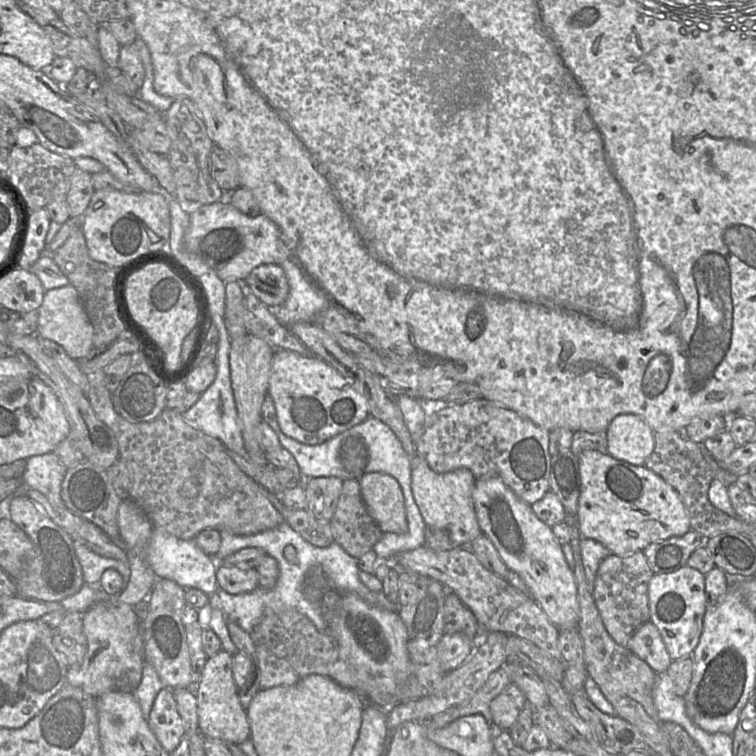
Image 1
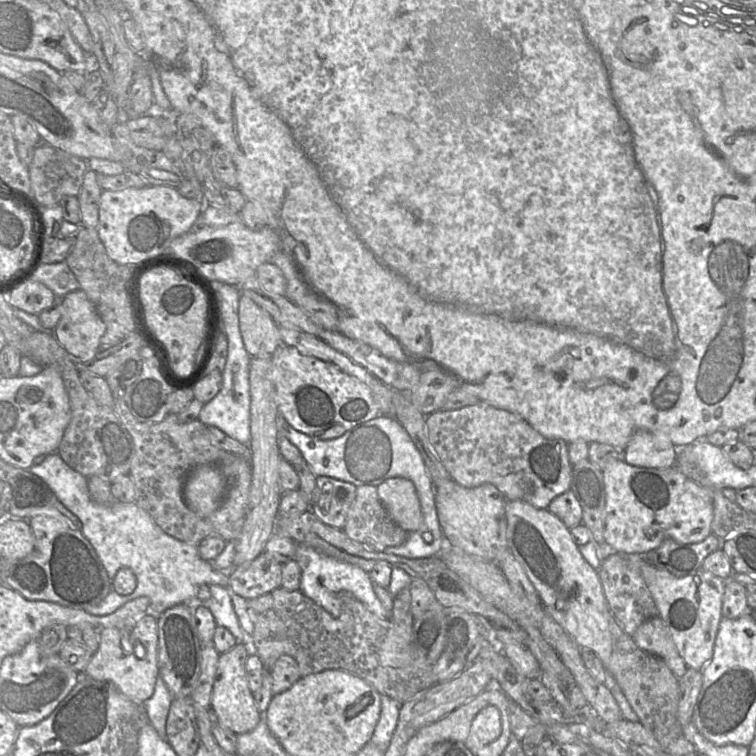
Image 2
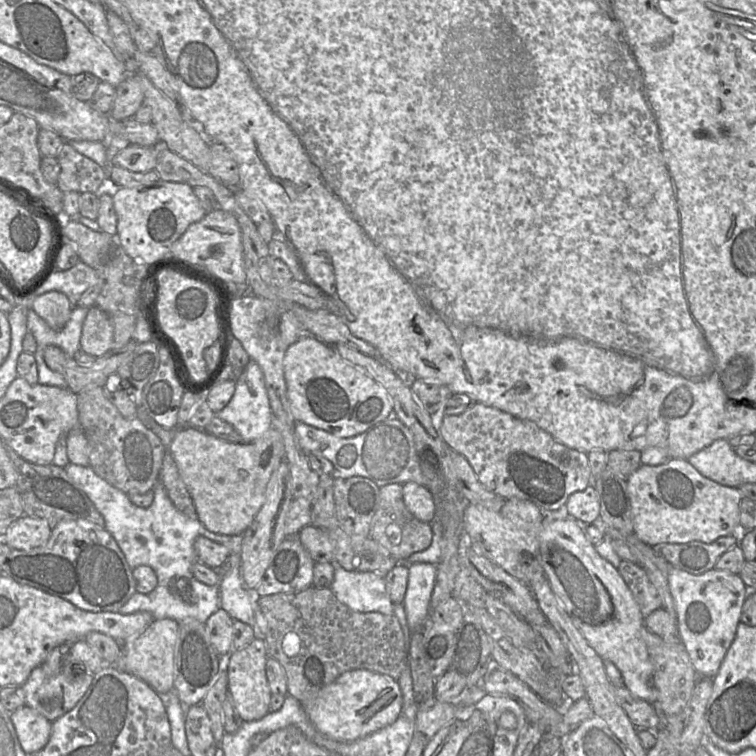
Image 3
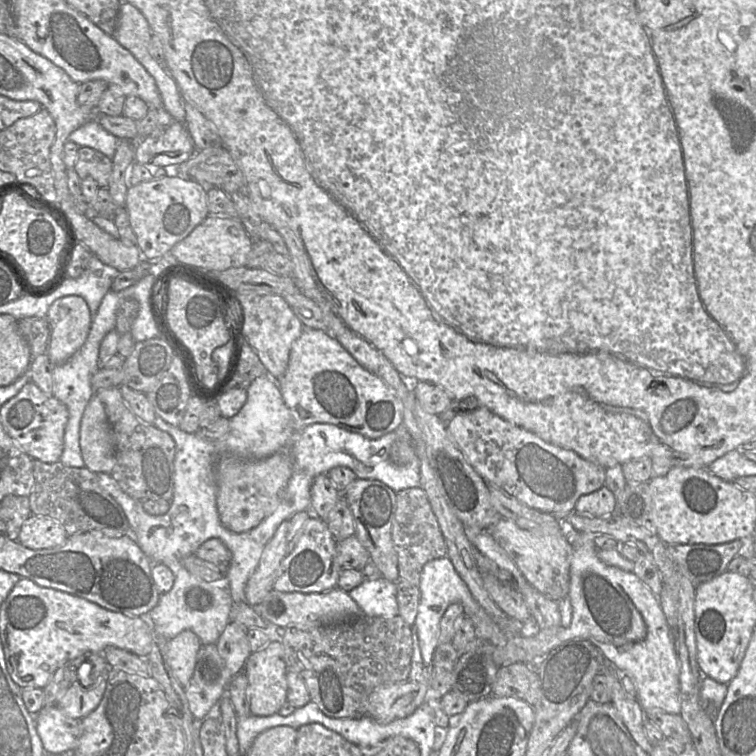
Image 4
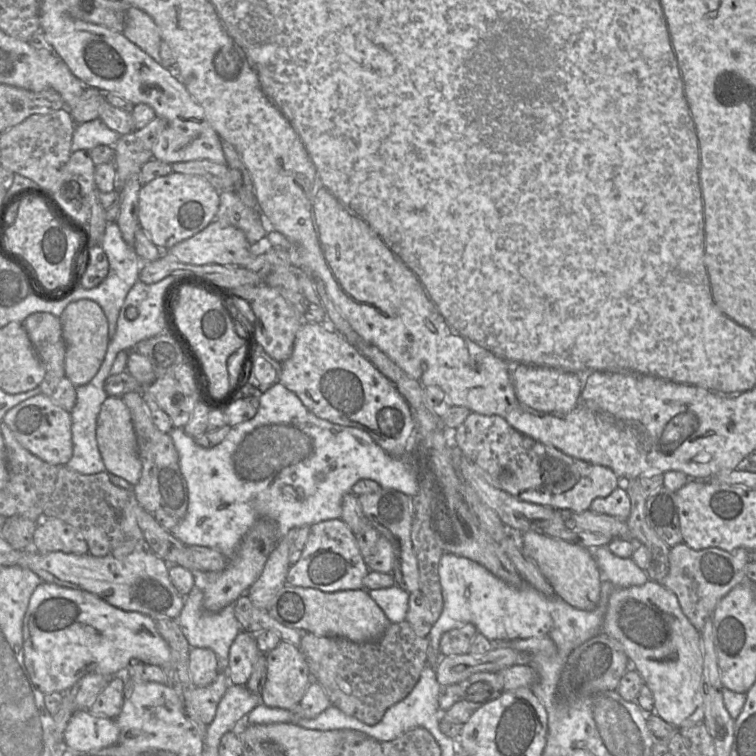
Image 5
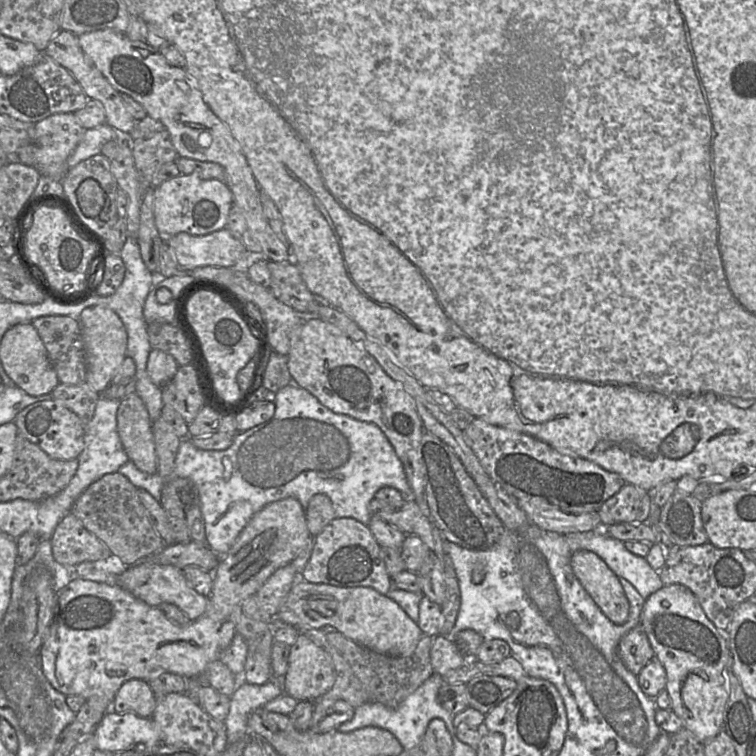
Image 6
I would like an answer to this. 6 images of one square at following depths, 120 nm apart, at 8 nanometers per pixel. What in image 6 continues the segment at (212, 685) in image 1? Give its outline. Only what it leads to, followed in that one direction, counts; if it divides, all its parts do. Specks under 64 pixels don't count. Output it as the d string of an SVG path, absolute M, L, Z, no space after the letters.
M301 633L291 645L287 671L280 682L283 694L298 702L313 701L328 692L335 681L331 656Z

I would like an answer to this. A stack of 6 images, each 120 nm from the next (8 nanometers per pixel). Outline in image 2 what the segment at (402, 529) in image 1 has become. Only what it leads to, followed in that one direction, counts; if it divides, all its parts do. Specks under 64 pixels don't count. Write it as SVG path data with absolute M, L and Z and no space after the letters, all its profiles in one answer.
M401 477L390 478L376 488L378 496L391 519L406 532L416 532L423 538L423 534L418 532L423 523L421 507L412 481Z

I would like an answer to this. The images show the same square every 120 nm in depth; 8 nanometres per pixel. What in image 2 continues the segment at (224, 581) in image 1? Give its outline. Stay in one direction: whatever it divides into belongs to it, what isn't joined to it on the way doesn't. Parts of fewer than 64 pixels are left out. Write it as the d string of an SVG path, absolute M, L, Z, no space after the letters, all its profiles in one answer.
M263 553L257 559L226 572L227 588L246 599L256 599L281 587L283 564Z

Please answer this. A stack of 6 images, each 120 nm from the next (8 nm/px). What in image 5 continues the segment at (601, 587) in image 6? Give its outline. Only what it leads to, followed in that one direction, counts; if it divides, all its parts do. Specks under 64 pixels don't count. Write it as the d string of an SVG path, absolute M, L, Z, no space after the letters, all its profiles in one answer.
M524 532L521 536L523 552L551 584L555 596L581 610L591 611L598 607L604 579L588 549L539 532Z

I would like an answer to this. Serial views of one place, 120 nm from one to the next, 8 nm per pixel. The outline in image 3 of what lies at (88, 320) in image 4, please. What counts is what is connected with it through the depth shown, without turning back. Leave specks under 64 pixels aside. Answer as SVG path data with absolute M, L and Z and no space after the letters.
M58 291L36 296L31 305L31 309L53 330L60 330L65 326L73 308L67 296Z

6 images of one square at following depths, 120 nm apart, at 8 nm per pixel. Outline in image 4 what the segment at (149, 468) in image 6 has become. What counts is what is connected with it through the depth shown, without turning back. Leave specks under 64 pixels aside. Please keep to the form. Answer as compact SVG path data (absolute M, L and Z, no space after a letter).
M95 394L81 418L79 444L85 468L111 473L115 465L114 438L104 406Z

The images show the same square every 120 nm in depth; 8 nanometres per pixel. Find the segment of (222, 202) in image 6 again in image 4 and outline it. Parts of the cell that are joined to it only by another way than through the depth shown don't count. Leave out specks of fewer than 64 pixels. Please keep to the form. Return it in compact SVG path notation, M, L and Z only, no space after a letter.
M171 169L171 173L168 173L165 177L153 179L146 182L141 182L137 185L134 185L130 188L128 188L125 198L125 205L124 208L127 212L128 219L130 226L136 236L136 247L140 250L141 255L145 260L157 260L167 253L171 251L171 249L181 240L183 240L186 236L188 236L192 230L198 226L200 223L202 223L205 218L210 215L207 208L207 189L208 187L214 187L214 186L207 186L207 185L201 185L198 182L192 180L191 178L182 178L178 176L175 172L173 172L174 169Z

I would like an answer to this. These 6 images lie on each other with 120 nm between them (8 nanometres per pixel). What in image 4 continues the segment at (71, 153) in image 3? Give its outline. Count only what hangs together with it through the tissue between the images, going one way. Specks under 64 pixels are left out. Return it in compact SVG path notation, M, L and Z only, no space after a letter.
M79 147L74 170L81 180L91 178L99 188L106 188L111 176L112 162L110 158L99 151L88 147Z

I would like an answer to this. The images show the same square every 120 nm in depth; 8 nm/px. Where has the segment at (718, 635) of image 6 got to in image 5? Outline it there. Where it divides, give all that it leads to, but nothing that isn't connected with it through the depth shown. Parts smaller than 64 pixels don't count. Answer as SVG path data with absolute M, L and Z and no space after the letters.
M648 581L641 586L615 588L608 597L601 633L617 640L645 686L653 695L654 707L651 713L676 726L690 727L703 720L703 647L699 631L683 613L677 596L661 583Z

